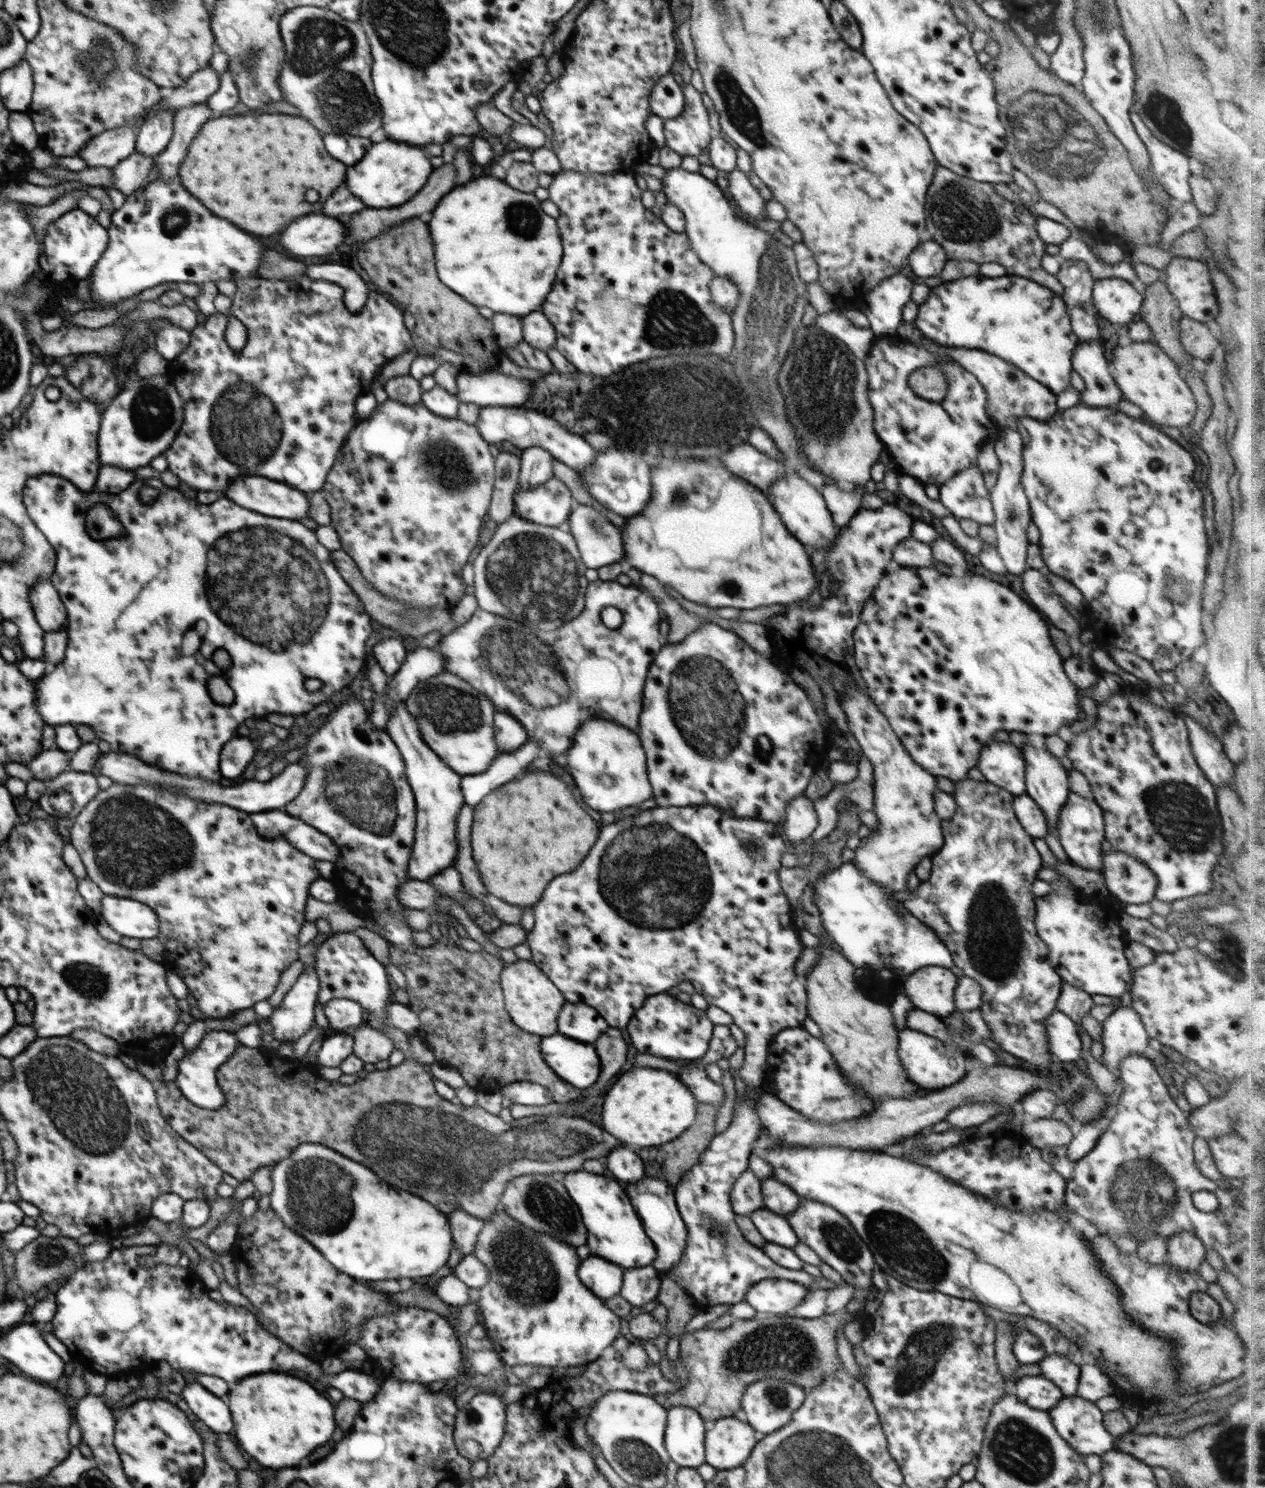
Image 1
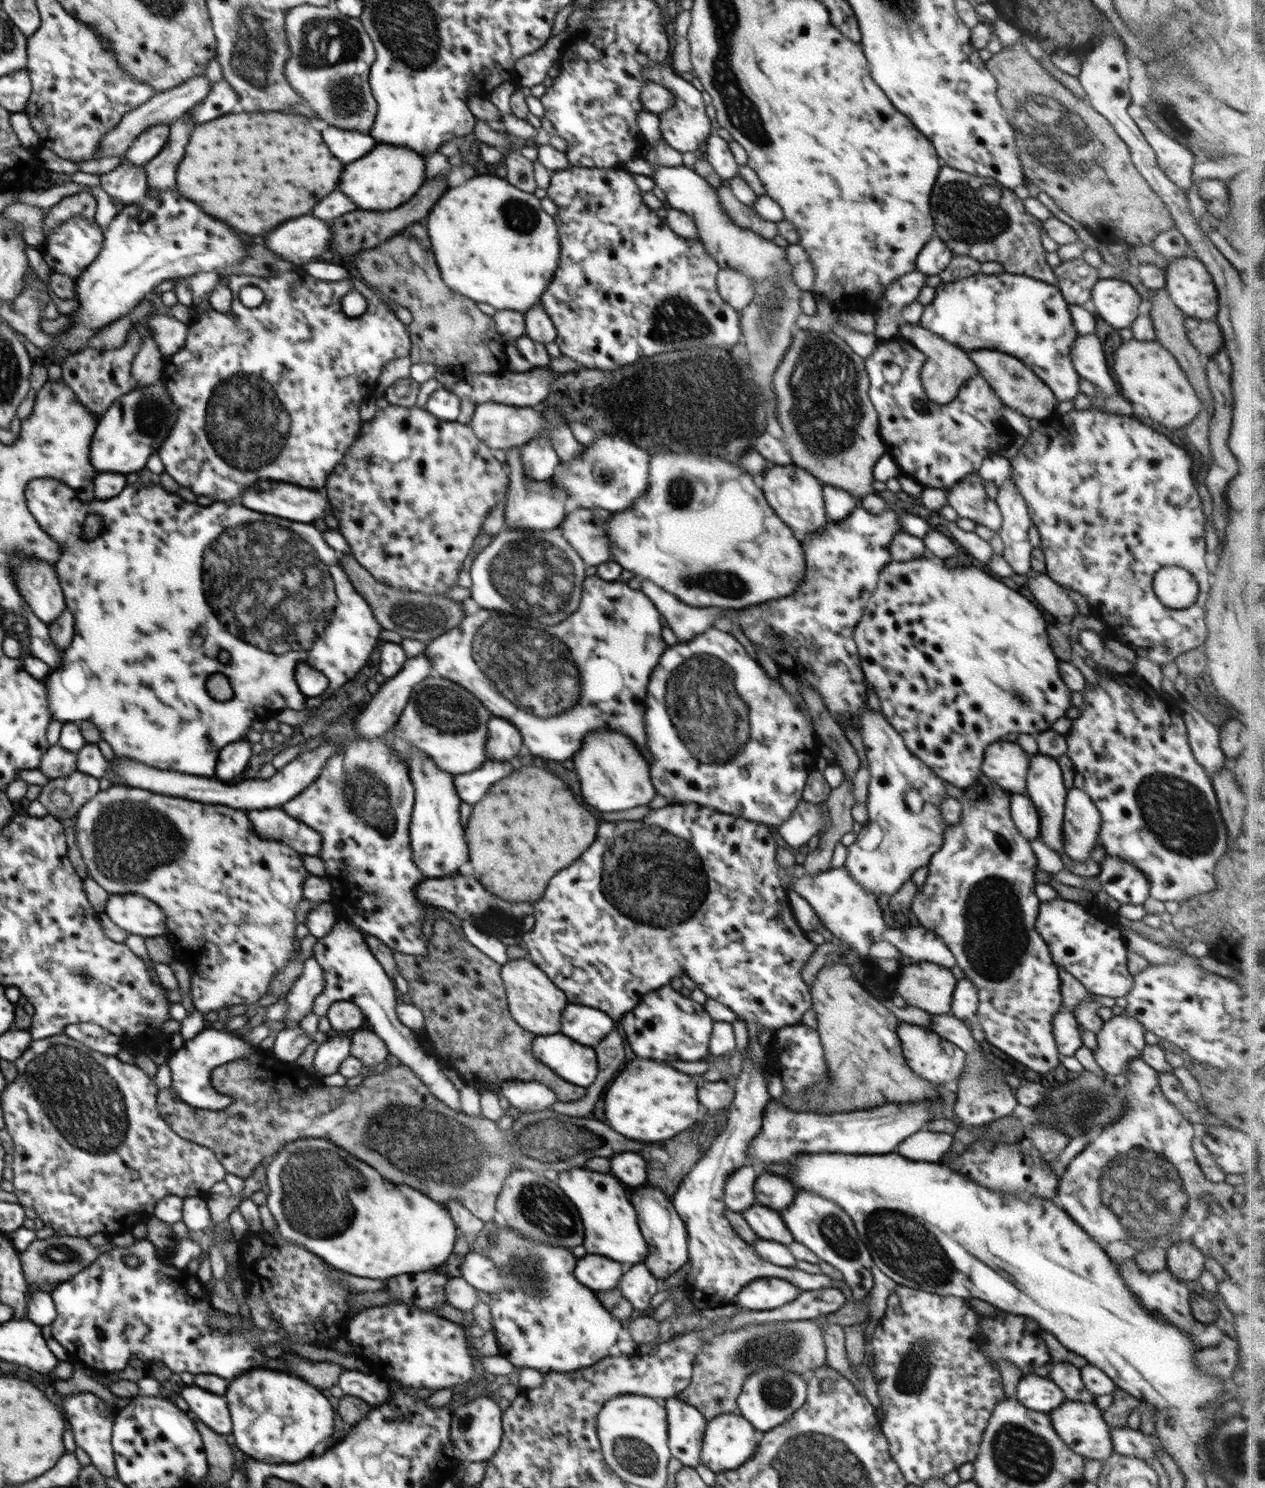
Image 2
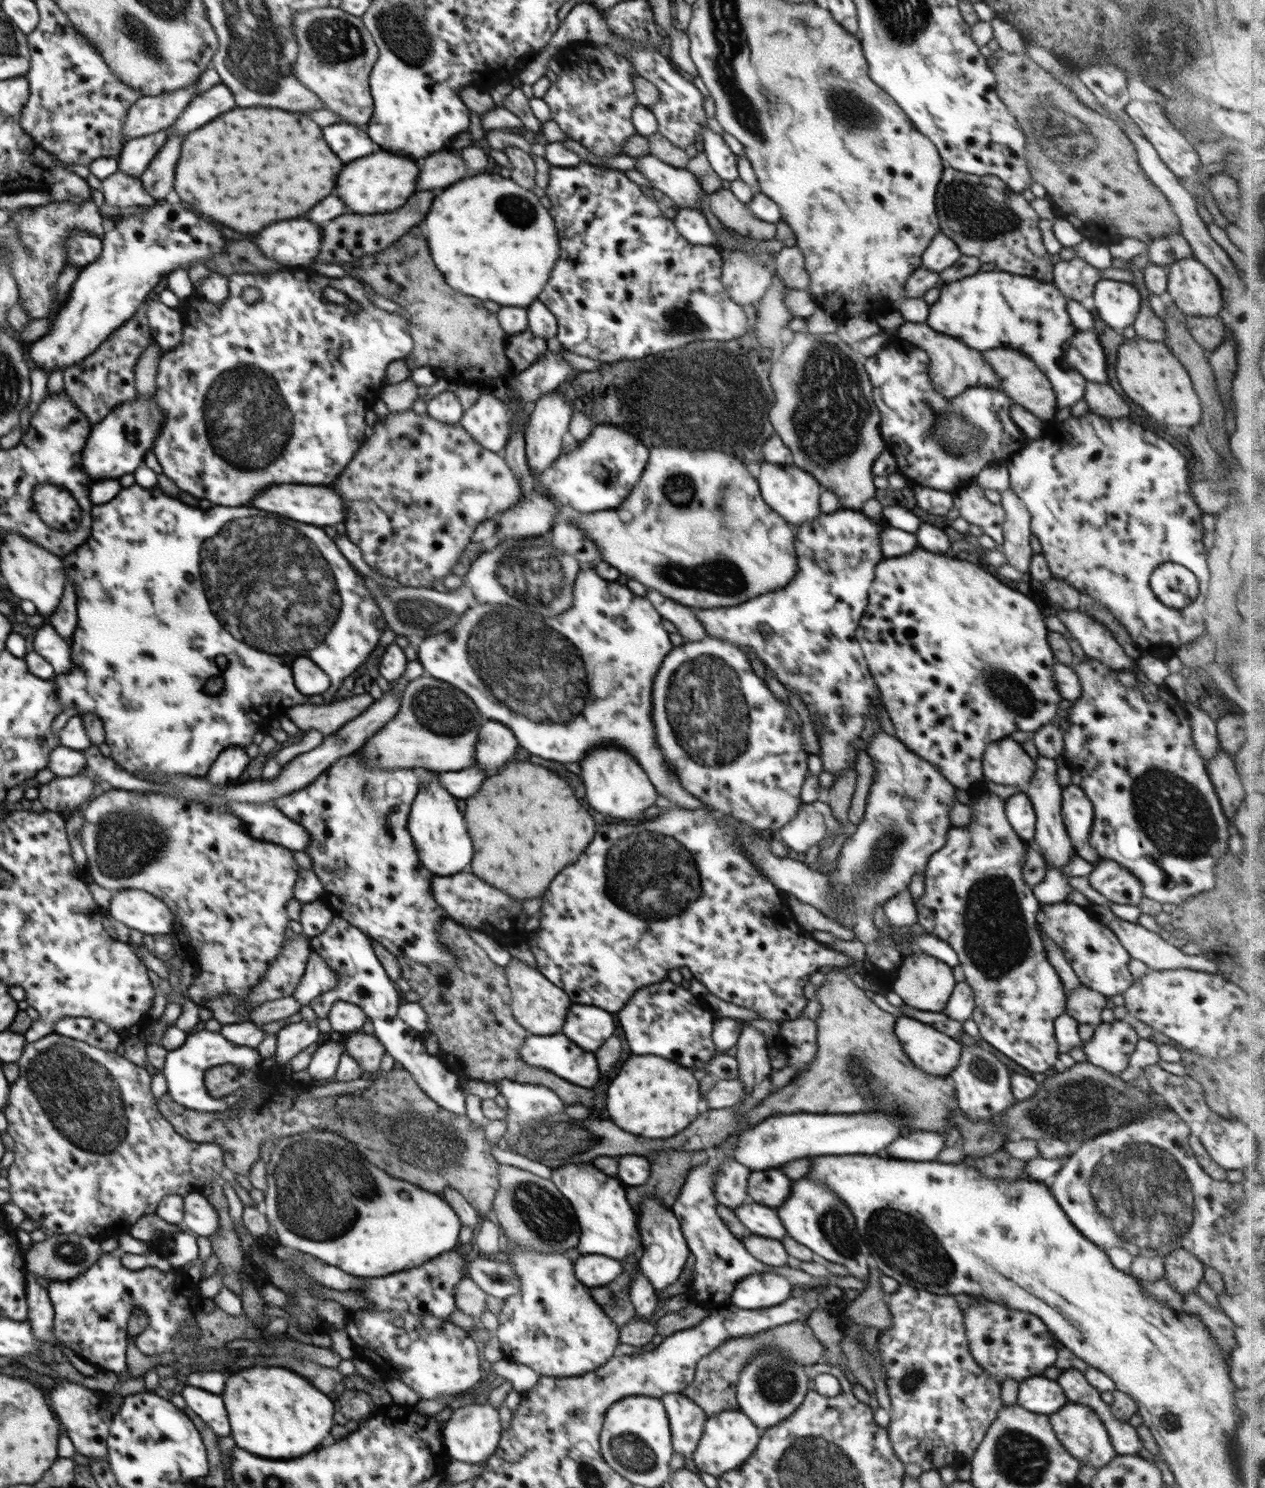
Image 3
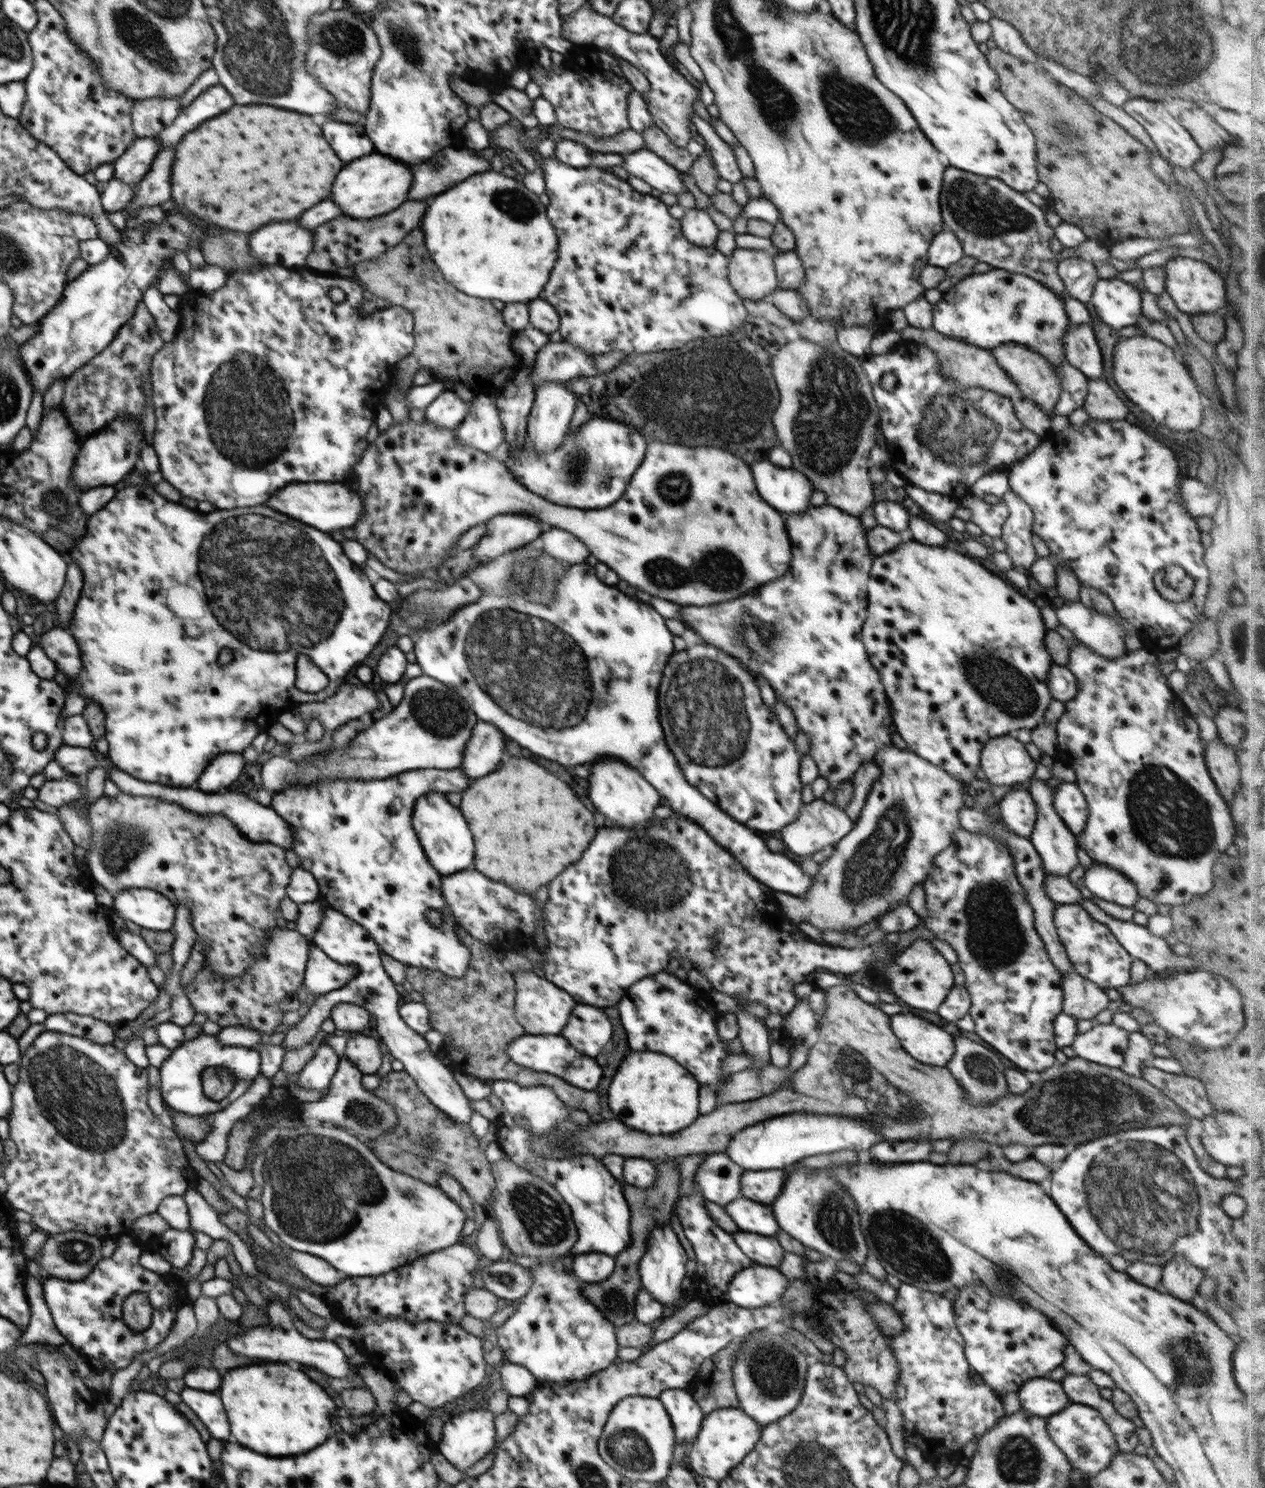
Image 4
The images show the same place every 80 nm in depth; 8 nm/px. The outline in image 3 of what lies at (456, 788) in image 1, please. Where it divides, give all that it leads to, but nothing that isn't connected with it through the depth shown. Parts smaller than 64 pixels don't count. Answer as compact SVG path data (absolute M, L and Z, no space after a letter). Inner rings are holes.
M417 768L414 771L422 781L413 800L407 827L421 863L434 875L450 876L459 872L471 872L472 842L466 830L464 815L458 810L456 797L444 788L435 771Z

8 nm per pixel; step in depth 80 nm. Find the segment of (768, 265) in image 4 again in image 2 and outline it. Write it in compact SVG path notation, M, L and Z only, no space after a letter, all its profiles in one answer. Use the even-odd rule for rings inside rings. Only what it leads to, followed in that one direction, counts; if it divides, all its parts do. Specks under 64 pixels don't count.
M725 266L716 275L718 294L724 299L726 305L738 311L744 309L754 298L755 286L753 280L742 274L739 270L733 270L731 266Z

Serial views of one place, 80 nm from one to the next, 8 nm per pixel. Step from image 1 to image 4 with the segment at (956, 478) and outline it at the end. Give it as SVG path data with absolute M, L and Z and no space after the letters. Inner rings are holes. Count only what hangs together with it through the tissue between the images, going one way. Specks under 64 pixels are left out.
M972 493L960 498L960 506L972 513L971 522L977 524L983 534L993 538L1001 538L1004 522L1008 520L1008 510L1004 504L986 504L983 499Z

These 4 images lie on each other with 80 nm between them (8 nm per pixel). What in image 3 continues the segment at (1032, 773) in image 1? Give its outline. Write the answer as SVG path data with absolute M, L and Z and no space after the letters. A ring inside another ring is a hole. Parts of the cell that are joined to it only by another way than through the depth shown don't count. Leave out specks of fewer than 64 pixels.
M1045 756L1035 758L1034 776L1023 791L1030 797L1036 813L1035 837L1032 844L1039 848L1048 865L1062 870L1072 856L1076 855L1076 851L1062 818L1063 788L1058 784L1056 769L1055 759Z

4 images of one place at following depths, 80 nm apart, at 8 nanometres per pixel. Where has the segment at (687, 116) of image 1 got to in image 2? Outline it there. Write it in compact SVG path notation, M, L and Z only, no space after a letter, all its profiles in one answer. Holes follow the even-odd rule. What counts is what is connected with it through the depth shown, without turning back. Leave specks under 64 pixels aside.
M648 65L646 68L645 75L650 82L662 84L668 92L674 94L673 108L658 114L663 139L682 154L693 153L714 132L714 128L710 125L711 110L704 105L702 92L696 90L691 82L682 79L681 75L676 75L671 66Z

